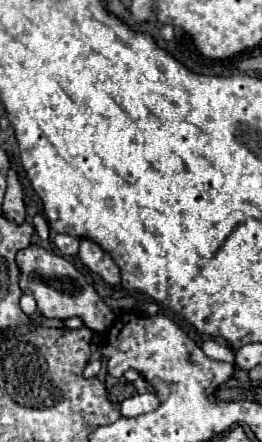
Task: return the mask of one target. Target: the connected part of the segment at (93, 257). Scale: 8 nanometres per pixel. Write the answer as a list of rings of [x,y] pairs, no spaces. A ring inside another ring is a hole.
[[[81,239],[81,247],[79,247],[79,259],[97,275],[113,275],[113,285],[121,283],[119,277],[119,267],[115,265],[115,261],[111,261],[109,253],[103,253],[103,249],[99,249],[99,245],[95,245],[93,241]]]

